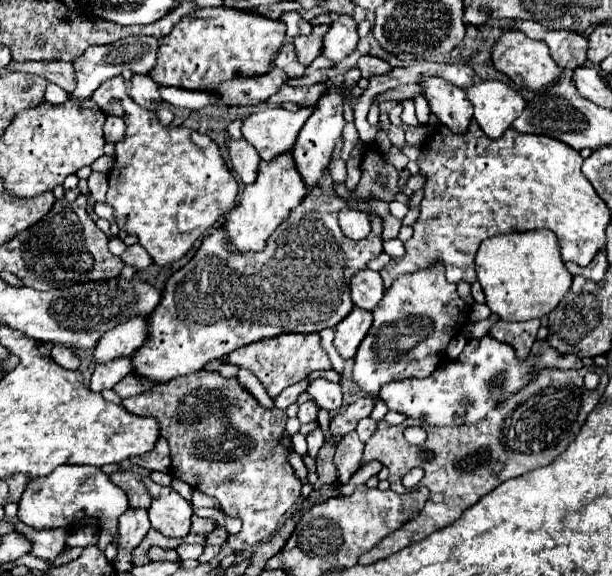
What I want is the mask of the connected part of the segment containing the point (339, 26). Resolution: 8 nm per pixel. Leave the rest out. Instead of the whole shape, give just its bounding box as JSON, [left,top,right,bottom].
[321,16,357,64]

